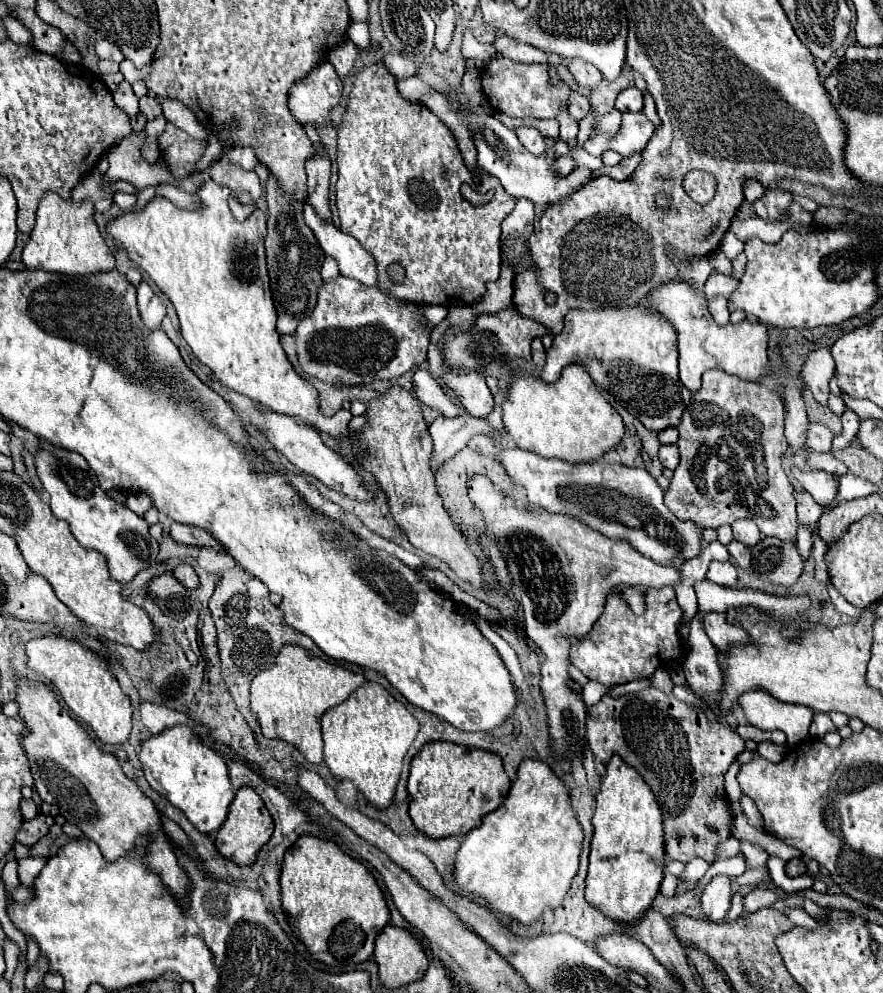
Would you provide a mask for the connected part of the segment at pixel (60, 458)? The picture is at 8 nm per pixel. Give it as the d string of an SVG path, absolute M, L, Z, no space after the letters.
M41 441L41 451L35 455L37 475L51 495L51 509L57 519L69 523L73 537L87 549L95 549L107 557L111 577L121 585L129 583L139 571L149 569L157 561L159 543L149 535L149 525L143 517L135 515L129 507L113 501L97 483L95 471L87 461L67 449L55 447L47 441Z

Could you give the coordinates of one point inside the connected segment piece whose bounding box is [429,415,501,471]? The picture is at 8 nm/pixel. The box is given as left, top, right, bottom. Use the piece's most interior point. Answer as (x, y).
(449, 435)

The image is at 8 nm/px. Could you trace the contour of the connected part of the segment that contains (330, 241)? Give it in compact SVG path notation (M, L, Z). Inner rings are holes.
M309 203L305 205L303 215L325 255L337 261L339 273L349 279L357 279L367 287L377 287L375 259L351 235L345 235L331 221L319 219L319 215L315 215L315 209Z

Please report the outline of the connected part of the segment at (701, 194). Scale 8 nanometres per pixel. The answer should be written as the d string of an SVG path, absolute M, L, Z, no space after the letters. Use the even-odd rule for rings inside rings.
M691 171L685 177L685 191L697 203L707 203L715 195L715 179L705 171Z

